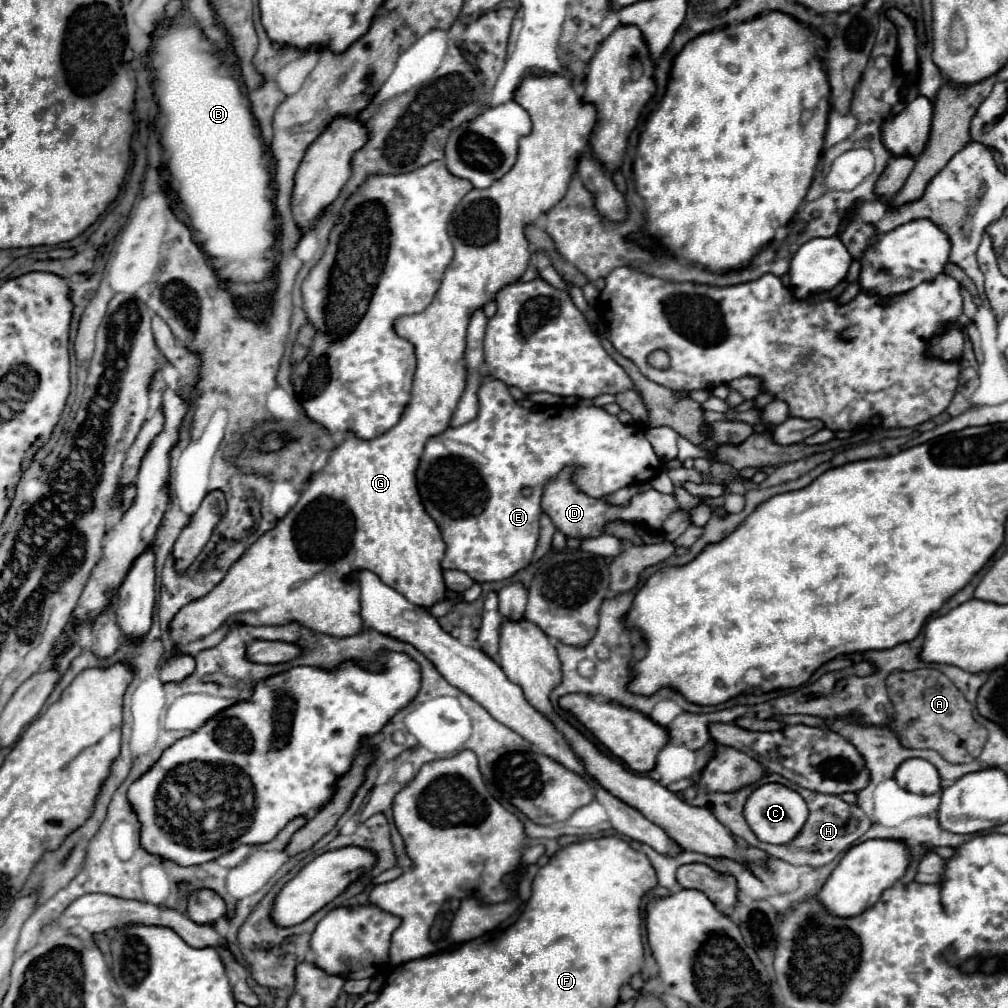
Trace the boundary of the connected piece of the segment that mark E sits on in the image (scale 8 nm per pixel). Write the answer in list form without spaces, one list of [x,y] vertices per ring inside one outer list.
[[[483,376],[483,382],[481,382],[481,388],[479,388],[479,416],[469,422],[469,424],[463,424],[459,428],[447,428],[443,434],[439,436],[433,436],[429,438],[429,442],[425,444],[425,452],[421,456],[421,462],[419,462],[419,468],[417,468],[417,488],[419,488],[419,494],[421,494],[421,500],[425,496],[425,510],[427,514],[437,522],[437,526],[441,528],[441,534],[443,534],[443,540],[447,544],[447,552],[445,552],[445,558],[441,562],[443,570],[461,570],[465,574],[469,574],[475,582],[499,582],[499,580],[509,580],[511,576],[515,576],[519,570],[523,570],[525,566],[529,566],[531,558],[533,558],[533,550],[535,550],[535,544],[537,544],[537,536],[539,536],[539,516],[541,516],[541,494],[543,494],[543,484],[553,478],[563,466],[567,464],[579,464],[581,466],[581,490],[593,498],[601,498],[601,496],[607,496],[607,494],[613,494],[615,490],[623,488],[623,486],[629,486],[629,484],[643,484],[643,482],[649,482],[651,478],[655,478],[663,464],[661,460],[655,456],[649,440],[645,438],[645,432],[641,426],[637,424],[621,424],[617,416],[609,414],[605,408],[599,408],[599,406],[577,406],[573,410],[567,410],[567,412],[559,412],[557,408],[543,408],[543,410],[525,410],[521,408],[521,416],[519,414],[513,414],[511,410],[519,410],[521,406],[513,400],[513,396],[509,394],[509,388],[499,382],[499,380],[493,380],[491,376]]]

